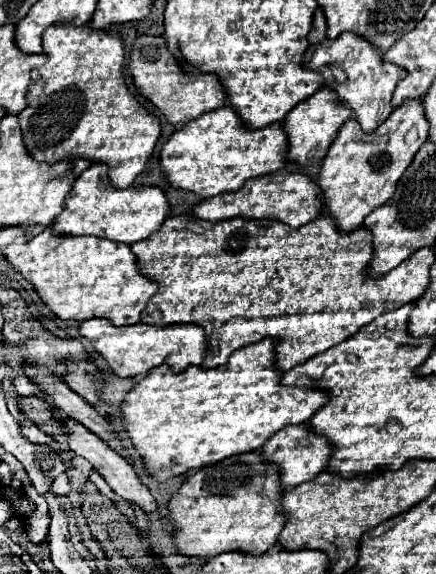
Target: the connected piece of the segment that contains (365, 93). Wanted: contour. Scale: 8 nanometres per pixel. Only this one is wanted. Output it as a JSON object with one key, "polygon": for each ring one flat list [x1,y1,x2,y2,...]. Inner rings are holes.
{"polygon":[[343,32,335,40,325,38,323,42,311,46,305,64,323,74,325,86,335,90,341,102,353,110,353,116,359,120,363,130,375,130,387,120,393,110,391,96,395,84,407,76,403,68,383,60,383,50,377,50,377,46,373,46,365,36,355,32],[327,64,331,64,331,68,327,68]]}

